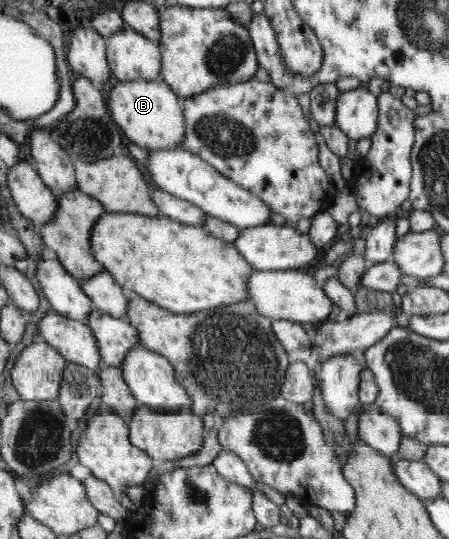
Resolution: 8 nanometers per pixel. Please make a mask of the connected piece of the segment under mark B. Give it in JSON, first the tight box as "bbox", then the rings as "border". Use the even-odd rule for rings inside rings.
{"bbox":[109,79,186,151],"border":[[[164,79],[115,80],[109,94],[109,111],[129,141],[151,151],[174,149],[183,146],[186,120],[183,98]]]}

